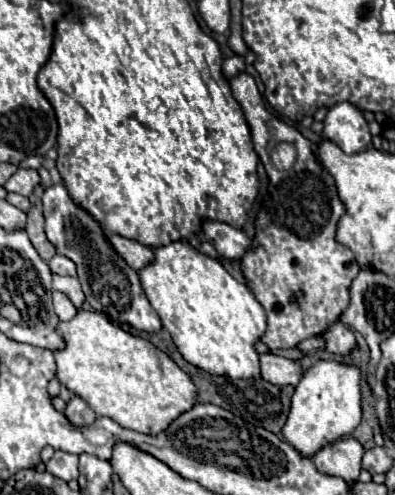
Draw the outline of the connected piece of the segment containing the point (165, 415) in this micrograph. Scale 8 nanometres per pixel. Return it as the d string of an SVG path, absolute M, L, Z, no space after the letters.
M79 310L69 322L59 322L57 334L63 336L65 346L53 350L57 362L57 380L65 384L73 394L85 400L97 416L107 416L123 428L137 430L143 434L159 434L175 416L187 412L195 404L195 384L189 376L161 350L157 350L149 340L125 332L121 326L107 320L105 314L95 310Z

